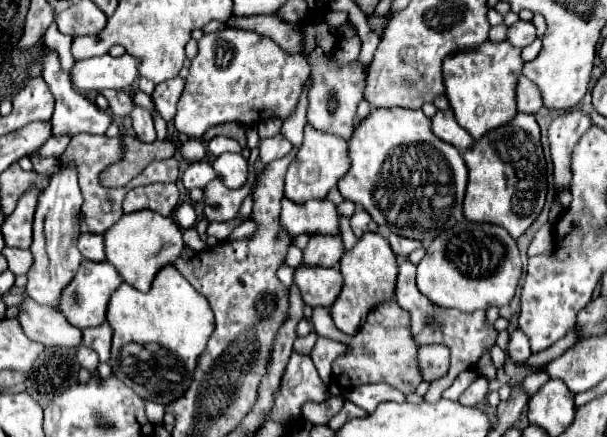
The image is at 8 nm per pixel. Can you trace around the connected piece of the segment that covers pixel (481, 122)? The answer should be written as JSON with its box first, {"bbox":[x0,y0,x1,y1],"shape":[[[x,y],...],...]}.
{"bbox":[443,42,521,138],"shape":[[[507,42],[479,44],[471,50],[449,54],[443,60],[445,96],[455,112],[457,122],[473,136],[481,138],[485,132],[507,124],[515,114],[515,84],[521,74],[521,48]]]}

